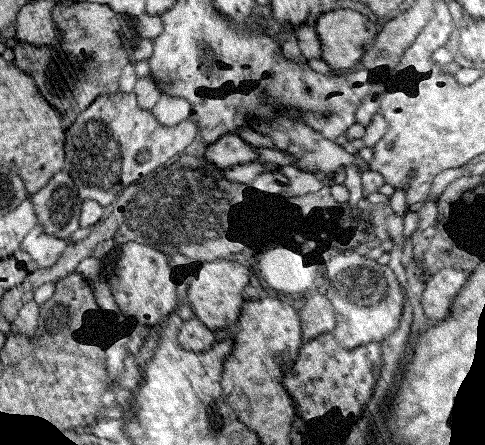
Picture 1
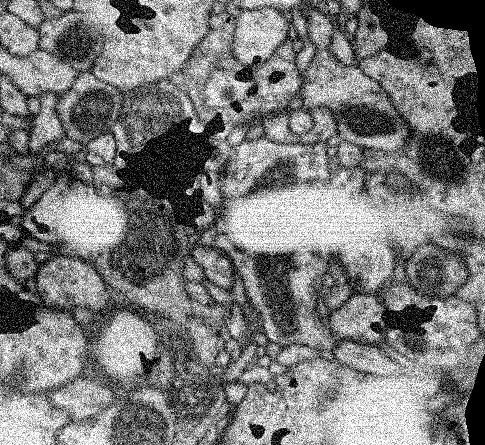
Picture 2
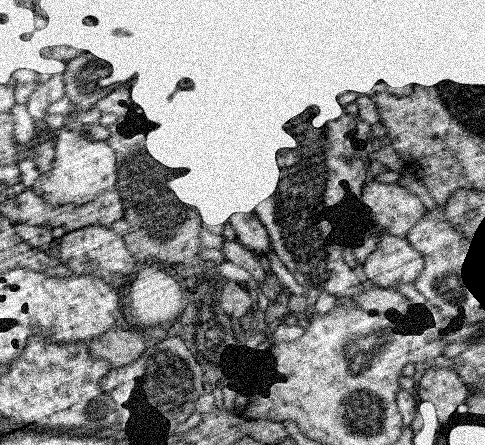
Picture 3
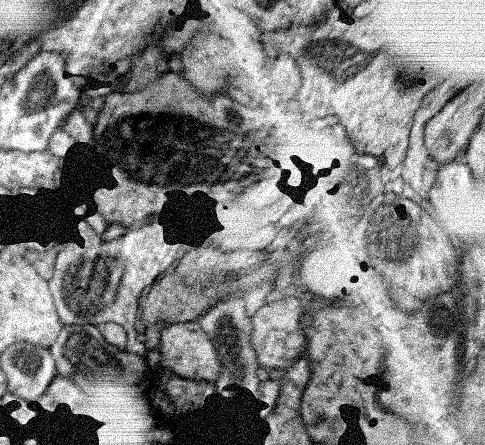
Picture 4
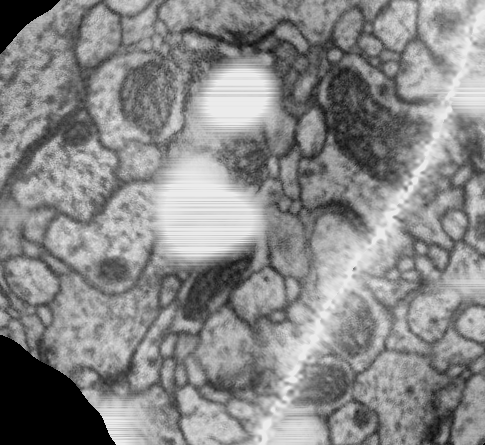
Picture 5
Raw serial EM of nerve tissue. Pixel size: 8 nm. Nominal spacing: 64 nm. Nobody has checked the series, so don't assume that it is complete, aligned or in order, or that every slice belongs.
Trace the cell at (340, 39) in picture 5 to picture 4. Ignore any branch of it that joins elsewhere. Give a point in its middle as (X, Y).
(285, 69)

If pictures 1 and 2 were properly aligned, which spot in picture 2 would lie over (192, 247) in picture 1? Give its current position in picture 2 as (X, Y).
(106, 256)

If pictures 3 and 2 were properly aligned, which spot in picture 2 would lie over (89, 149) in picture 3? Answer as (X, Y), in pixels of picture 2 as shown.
(80, 189)

